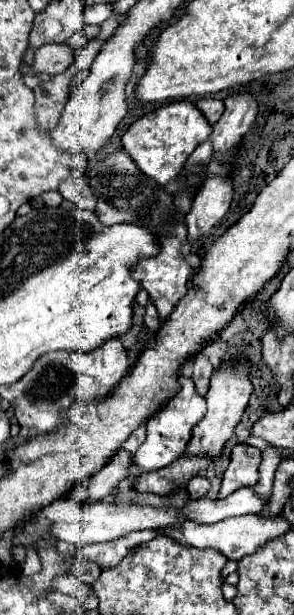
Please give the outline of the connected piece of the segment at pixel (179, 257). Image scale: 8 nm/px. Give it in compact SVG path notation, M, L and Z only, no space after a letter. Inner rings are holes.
M124 151L110 153L104 159L90 163L86 175L88 185L96 195L94 211L98 213L98 219L104 225L110 227L116 223L140 223L142 227L148 227L154 235L158 235L156 241L160 245L160 253L152 259L140 259L132 267L132 277L140 281L140 285L148 291L150 301L156 305L160 319L166 321L168 315L174 311L176 303L188 291L188 281L194 275L192 267L186 261L190 253L190 243L186 239L184 215L176 211L172 195L154 179L144 175Z

